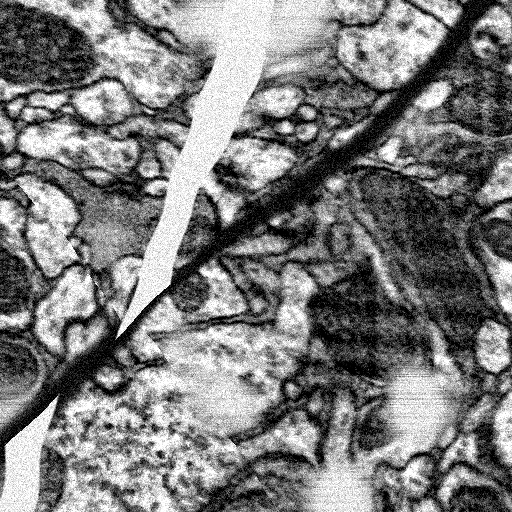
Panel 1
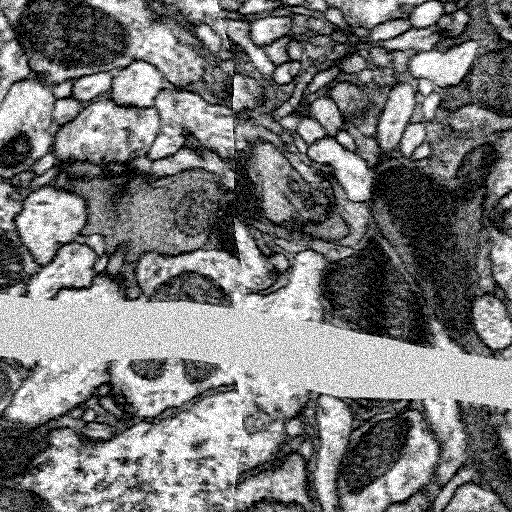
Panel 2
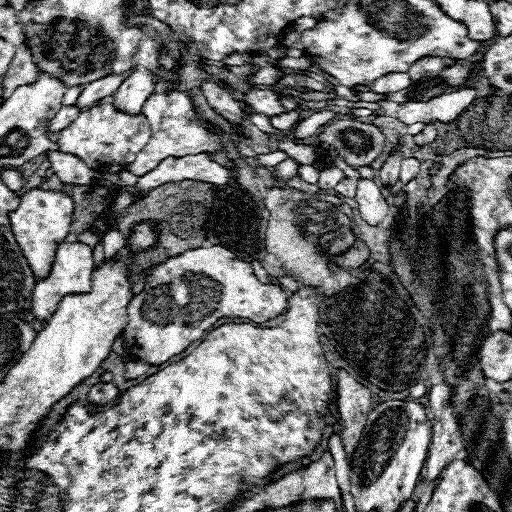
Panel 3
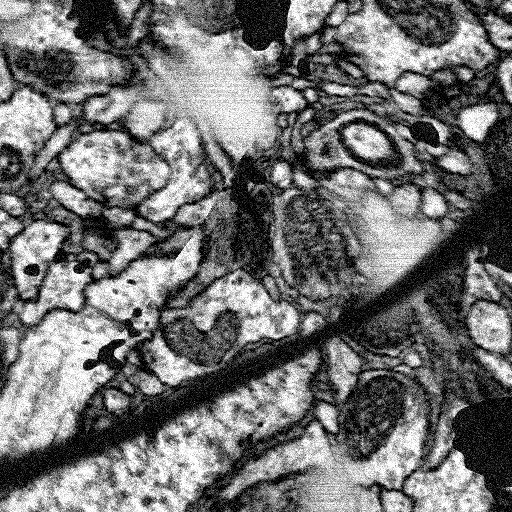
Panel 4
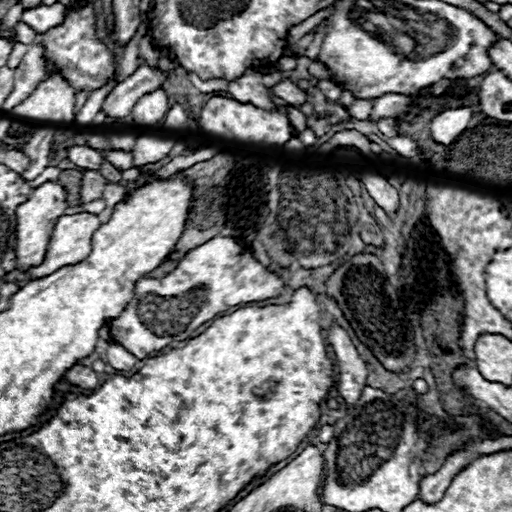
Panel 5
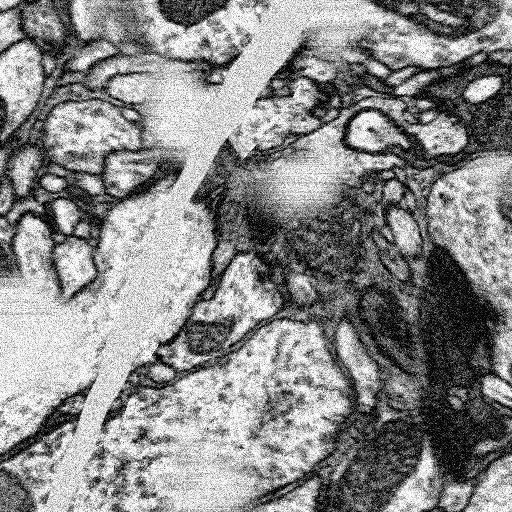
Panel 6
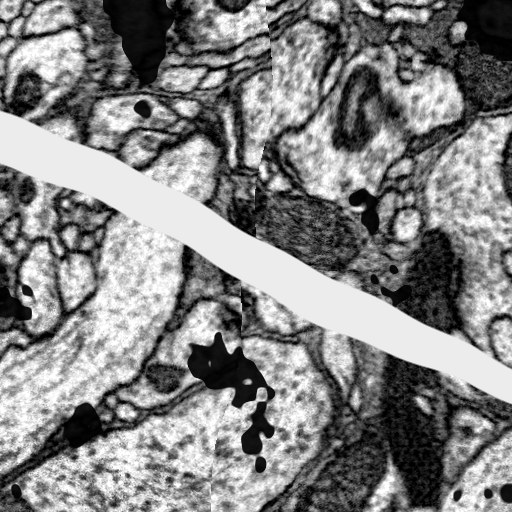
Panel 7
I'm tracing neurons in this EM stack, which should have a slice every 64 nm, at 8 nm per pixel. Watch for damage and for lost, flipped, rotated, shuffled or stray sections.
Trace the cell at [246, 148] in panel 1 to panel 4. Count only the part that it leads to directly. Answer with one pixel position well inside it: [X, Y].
[189, 181]

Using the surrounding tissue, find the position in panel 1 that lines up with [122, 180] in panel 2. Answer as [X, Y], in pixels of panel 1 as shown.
[108, 191]

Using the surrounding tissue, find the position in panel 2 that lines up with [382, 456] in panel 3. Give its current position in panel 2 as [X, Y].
[368, 474]

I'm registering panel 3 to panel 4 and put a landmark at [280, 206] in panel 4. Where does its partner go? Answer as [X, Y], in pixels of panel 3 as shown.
[279, 205]

